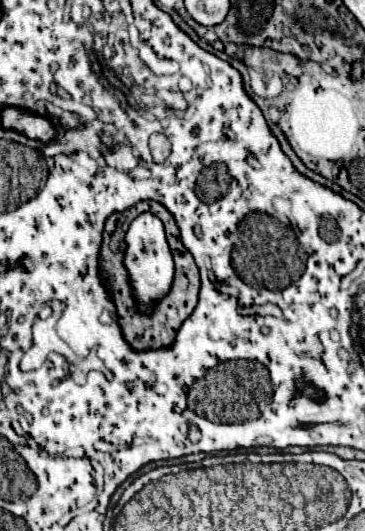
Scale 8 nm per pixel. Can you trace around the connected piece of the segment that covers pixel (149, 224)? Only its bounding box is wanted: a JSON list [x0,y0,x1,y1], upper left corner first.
[126,213,174,311]

